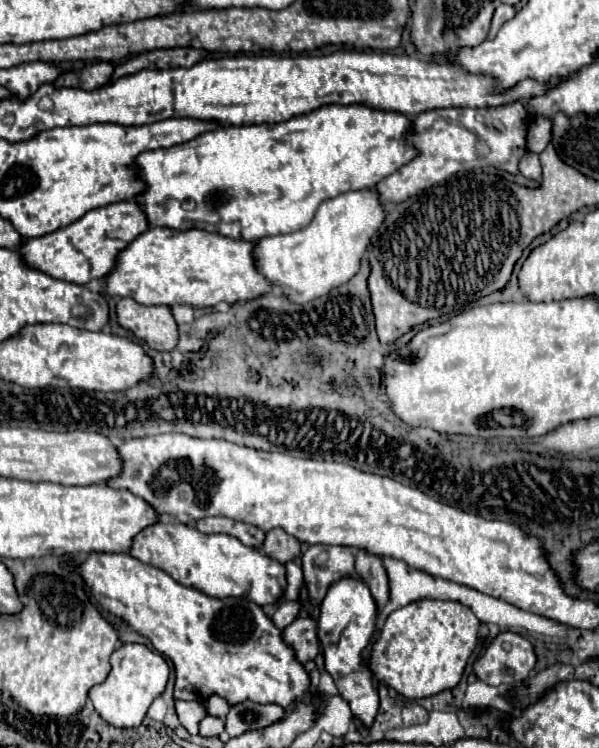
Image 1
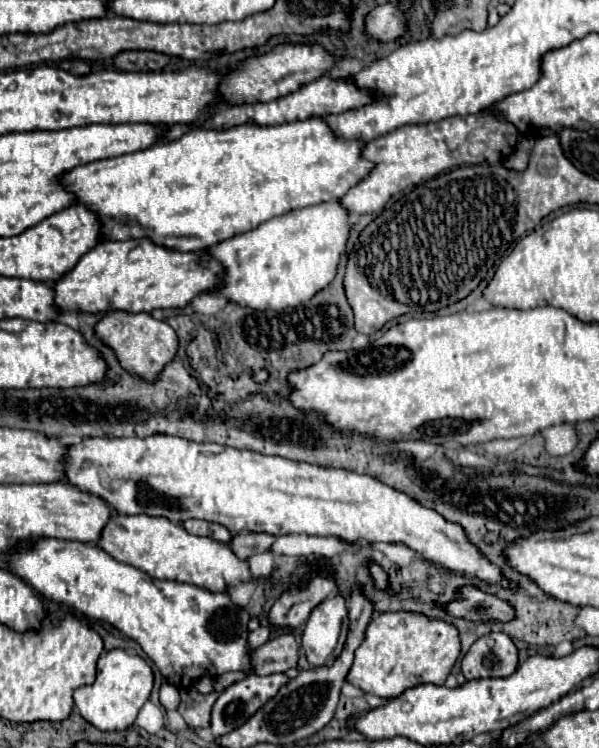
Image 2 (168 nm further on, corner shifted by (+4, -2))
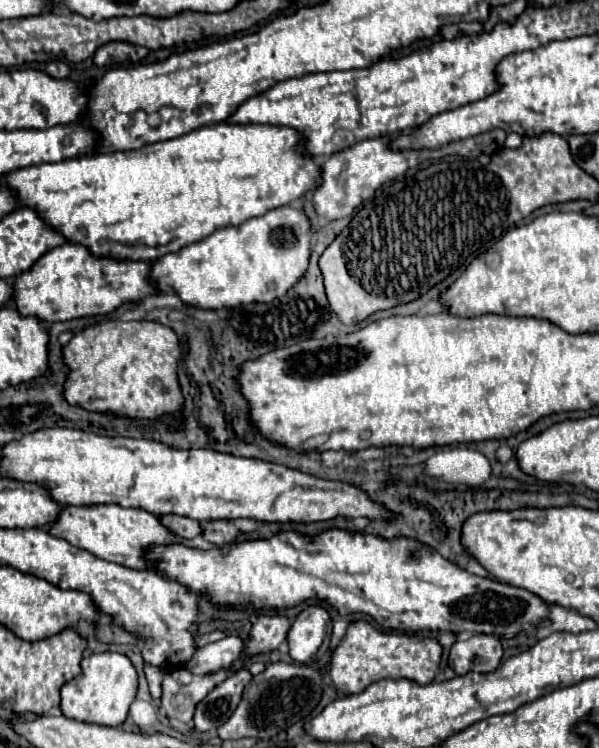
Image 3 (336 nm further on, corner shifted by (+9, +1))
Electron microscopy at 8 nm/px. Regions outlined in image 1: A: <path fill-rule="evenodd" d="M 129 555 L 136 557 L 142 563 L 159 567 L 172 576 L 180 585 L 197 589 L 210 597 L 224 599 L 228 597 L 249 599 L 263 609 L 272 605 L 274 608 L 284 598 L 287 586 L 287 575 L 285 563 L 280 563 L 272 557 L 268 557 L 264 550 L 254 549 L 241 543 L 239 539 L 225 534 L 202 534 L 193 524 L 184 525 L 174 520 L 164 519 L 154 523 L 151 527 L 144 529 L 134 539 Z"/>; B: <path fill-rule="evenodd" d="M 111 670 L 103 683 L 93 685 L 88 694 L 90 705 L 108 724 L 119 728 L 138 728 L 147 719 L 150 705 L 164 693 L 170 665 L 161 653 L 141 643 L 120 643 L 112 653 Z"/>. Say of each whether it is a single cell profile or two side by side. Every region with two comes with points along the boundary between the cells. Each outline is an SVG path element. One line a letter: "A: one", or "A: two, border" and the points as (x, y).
A: one
B: one

